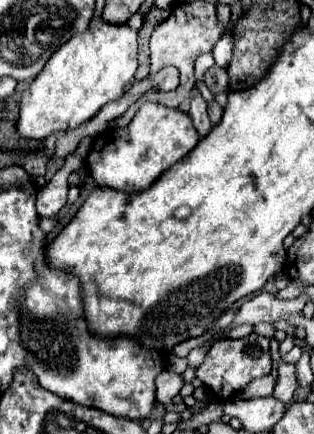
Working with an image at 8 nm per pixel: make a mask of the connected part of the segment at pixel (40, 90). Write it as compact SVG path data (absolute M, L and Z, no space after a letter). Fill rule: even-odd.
M93 18L89 28L71 36L45 64L41 74L21 96L17 132L43 140L57 130L77 128L93 118L103 104L117 100L137 70L137 32L129 24L109 24Z

